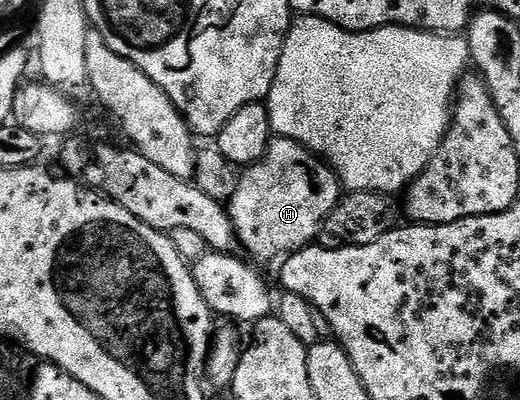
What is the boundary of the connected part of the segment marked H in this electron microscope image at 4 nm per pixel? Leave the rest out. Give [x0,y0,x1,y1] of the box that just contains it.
[227,138,342,261]

